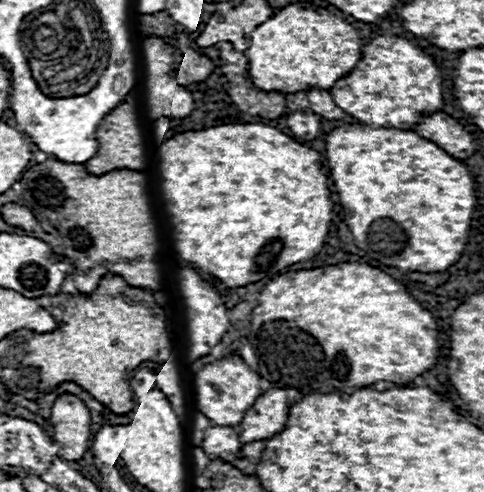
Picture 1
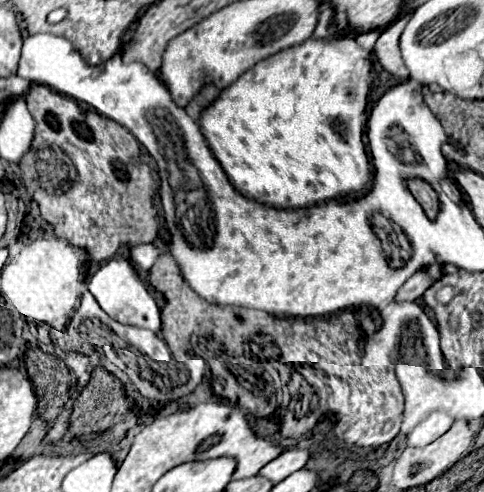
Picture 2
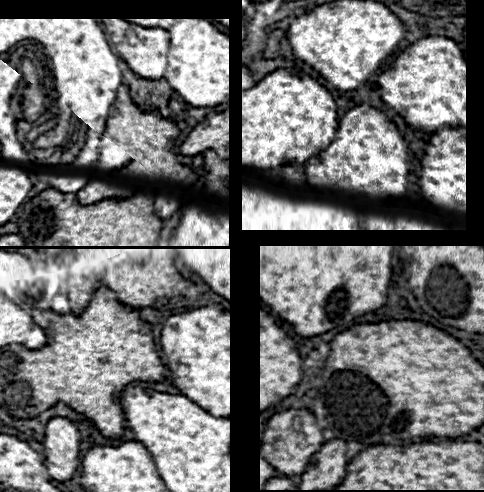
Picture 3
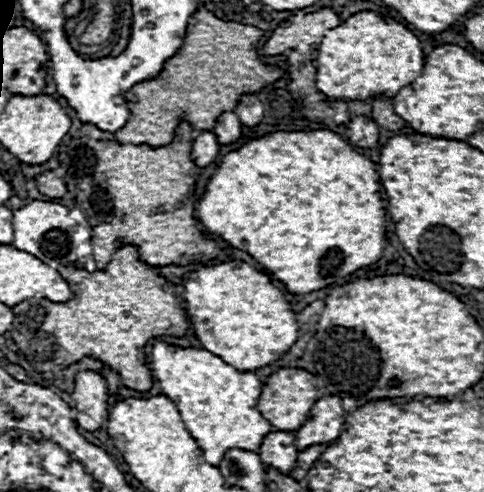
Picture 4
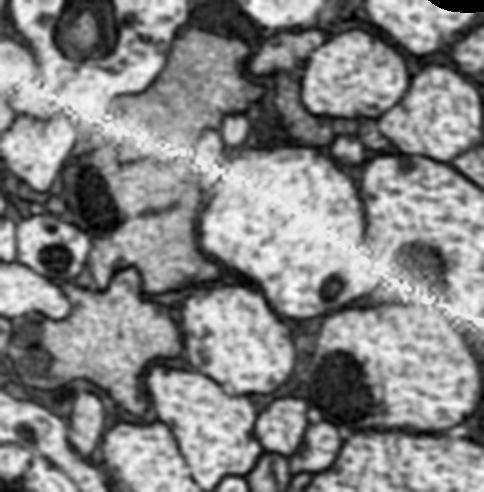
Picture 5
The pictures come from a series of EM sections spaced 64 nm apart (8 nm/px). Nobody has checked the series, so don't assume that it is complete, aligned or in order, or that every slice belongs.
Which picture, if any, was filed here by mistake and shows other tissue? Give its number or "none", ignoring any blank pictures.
2

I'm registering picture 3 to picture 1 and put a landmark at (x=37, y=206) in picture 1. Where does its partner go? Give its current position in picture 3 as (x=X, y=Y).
(x=31, y=234)

